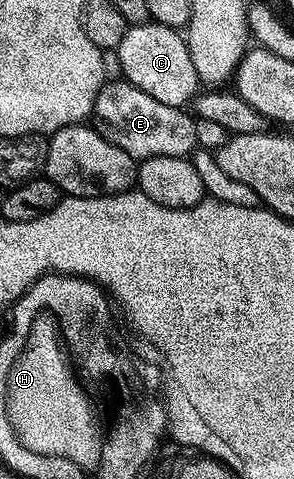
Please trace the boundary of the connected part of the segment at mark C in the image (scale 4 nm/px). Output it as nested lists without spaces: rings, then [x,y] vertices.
[[[152,20],[142,26],[129,26],[117,46],[115,57],[125,73],[122,74],[124,81],[147,92],[147,96],[155,96],[159,104],[185,108],[199,93],[199,79],[195,64],[191,64],[188,41],[177,34],[180,33],[174,27],[164,26]]]

